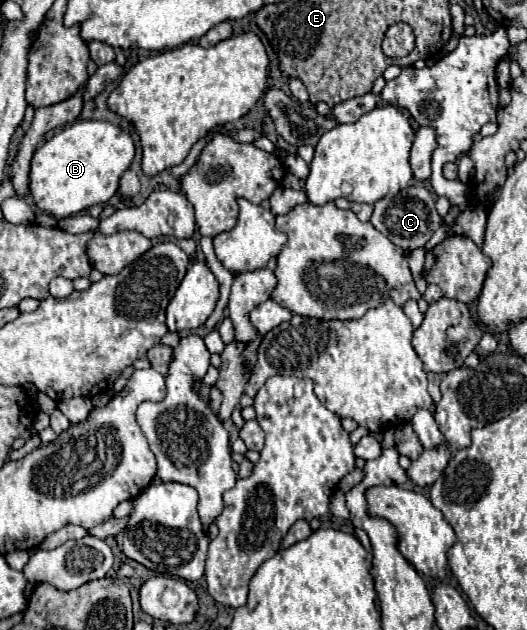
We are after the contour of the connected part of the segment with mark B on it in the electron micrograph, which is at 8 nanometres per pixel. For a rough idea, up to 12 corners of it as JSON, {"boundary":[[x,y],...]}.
{"boundary":[[78,120],[32,158],[56,218],[108,202],[134,160],[128,130]]}

